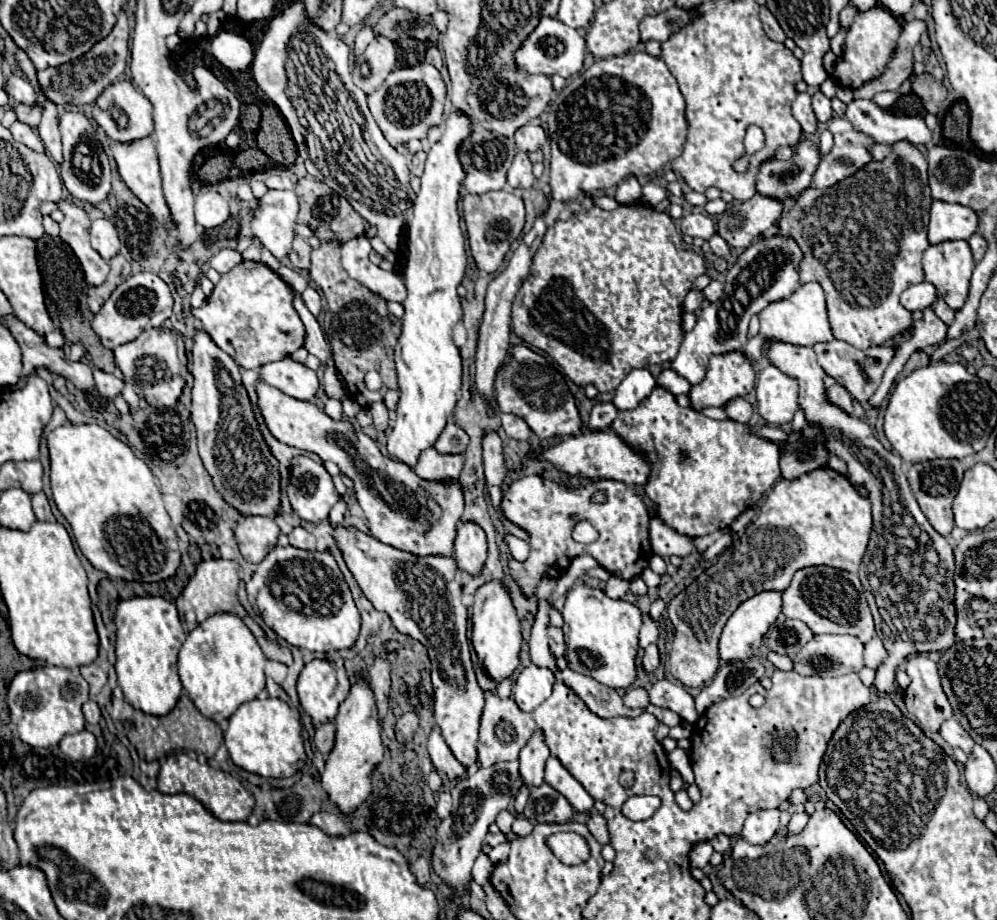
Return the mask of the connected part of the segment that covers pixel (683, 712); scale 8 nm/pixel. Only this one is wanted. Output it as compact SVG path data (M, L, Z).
M667 679L657 681L649 691L649 703L675 711L677 715L685 717L689 725L695 725L695 721L699 719L695 699L687 693L687 689L681 683L671 683Z

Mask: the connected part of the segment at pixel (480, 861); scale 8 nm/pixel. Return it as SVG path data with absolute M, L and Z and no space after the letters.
M481 853L473 865L473 879L479 883L479 885L487 885L489 883L489 877L491 877L491 869L493 869L493 863L489 861L489 857L485 853Z

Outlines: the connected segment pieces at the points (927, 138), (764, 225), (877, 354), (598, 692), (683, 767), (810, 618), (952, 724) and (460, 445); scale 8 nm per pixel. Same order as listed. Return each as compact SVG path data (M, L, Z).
M853 99L847 105L845 117L855 129L867 133L867 137L871 137L875 143L891 145L901 139L907 139L913 145L931 143L931 131L921 117L895 117L879 109L873 101Z
M755 195L749 201L733 203L719 219L717 233L737 249L745 249L753 239L763 235L771 225L775 225L781 217L783 201L775 201L773 197Z
M829 341L829 343L815 343L813 345L815 355L819 365L823 367L823 371L827 375L831 375L837 383L845 385L847 391L853 395L853 399L857 399L859 403L865 403L879 387L881 377L887 369L887 365L891 363L893 355L895 355L895 347L891 345L879 345L879 347L869 347L865 351L851 347L845 341Z
M557 671L555 677L569 685L599 717L637 717L645 712L644 709L627 709L615 689L599 685L587 675L575 671Z
M673 749L673 751L669 753L669 761L671 761L671 765L681 773L681 777L683 777L685 783L693 783L693 771L691 771L691 767L689 767L689 757L685 755L685 751Z
M807 567L795 573L791 585L783 591L783 615L803 621L813 633L847 633L861 643L875 635L873 617L857 575L833 567Z
M955 719L945 721L943 727L941 727L941 731L939 731L939 735L941 735L951 747L959 747L959 749L963 749L967 755L971 753L973 745L975 745L975 741L971 741L969 733L967 733Z
M447 421L443 433L435 441L435 449L441 453L463 453L469 443L469 437L463 429L459 429L453 421Z

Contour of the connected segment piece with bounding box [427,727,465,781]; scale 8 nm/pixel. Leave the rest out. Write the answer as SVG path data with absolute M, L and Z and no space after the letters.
M437 727L433 729L433 733L429 737L427 749L429 749L433 765L435 765L435 769L437 769L437 773L441 777L445 777L447 781L457 781L457 779L461 779L465 775L465 767L453 757L451 749L443 741L443 737L441 737L441 733L439 733Z

